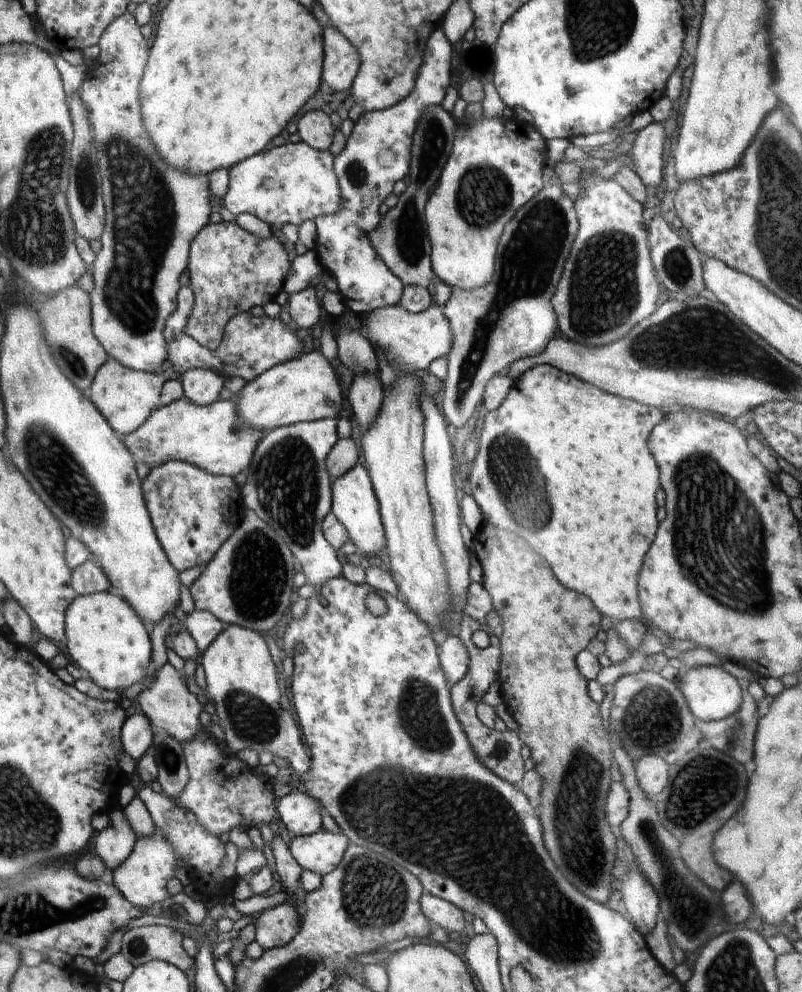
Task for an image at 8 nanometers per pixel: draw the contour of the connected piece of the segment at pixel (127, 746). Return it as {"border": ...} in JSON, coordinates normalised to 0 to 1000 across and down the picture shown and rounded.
{"border":[[[167,720],[153,731],[152,748],[155,757],[165,765],[173,766],[191,750],[190,732],[187,726],[177,720]]]}

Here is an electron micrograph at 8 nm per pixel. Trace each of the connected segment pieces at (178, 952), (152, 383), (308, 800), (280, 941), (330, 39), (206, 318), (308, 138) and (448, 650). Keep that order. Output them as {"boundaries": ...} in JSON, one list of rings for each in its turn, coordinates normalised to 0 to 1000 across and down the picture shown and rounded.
{"boundaries":[[[[177,933],[155,942],[151,961],[167,976],[198,967],[232,982],[241,980],[243,968],[229,959],[228,946],[212,933]]],[[[136,362],[133,367],[127,367],[120,375],[113,392],[107,397],[138,431],[152,440],[160,440],[165,435],[173,434],[183,426],[185,419],[198,411],[201,392],[216,380],[214,374],[209,372],[198,376],[170,374],[150,367],[148,364]]],[[[365,796],[344,809],[347,811],[343,817],[349,822],[355,837],[368,844],[383,843],[403,835],[397,808],[384,800]]],[[[359,907],[325,919],[318,931],[318,950],[329,958],[359,952],[373,940],[373,921]]],[[[404,28],[404,71],[401,79],[419,93],[434,92],[446,74],[449,58],[439,44],[416,28]]],[[[279,223],[273,226],[257,226],[247,234],[243,242],[239,242],[233,269],[243,304],[229,331],[244,346],[262,354],[269,354],[274,350],[282,327],[293,318],[307,316],[317,308],[329,309],[334,304],[343,303],[343,299],[353,292],[353,283],[363,268],[350,245],[344,235],[332,241],[319,240],[302,228]]],[[[401,112],[384,113],[372,123],[374,139],[384,148],[398,153],[409,152],[416,141],[418,131],[409,116]]],[[[569,639],[555,641],[546,648],[547,669],[552,679],[564,693],[584,678],[585,666],[582,654],[570,643]]]]}

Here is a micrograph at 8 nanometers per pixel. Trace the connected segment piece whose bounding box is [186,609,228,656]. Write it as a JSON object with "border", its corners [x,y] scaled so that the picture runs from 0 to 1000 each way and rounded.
{"border":[[[244,614],[234,619],[232,625],[233,637],[242,643],[249,661],[259,654],[259,651],[279,636],[284,629],[274,626],[261,616]]]}

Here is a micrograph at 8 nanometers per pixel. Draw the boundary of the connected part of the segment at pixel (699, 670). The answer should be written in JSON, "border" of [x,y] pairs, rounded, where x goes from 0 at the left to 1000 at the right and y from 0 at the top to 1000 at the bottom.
{"border":[[[872,671],[854,674],[845,689],[859,718],[868,726],[898,727],[919,718],[926,708],[926,692],[898,671]]]}

